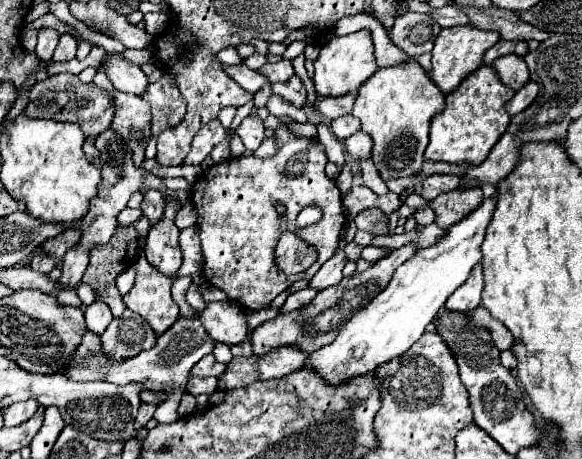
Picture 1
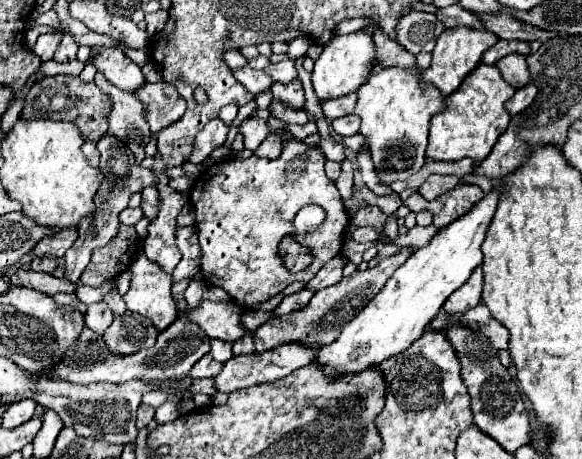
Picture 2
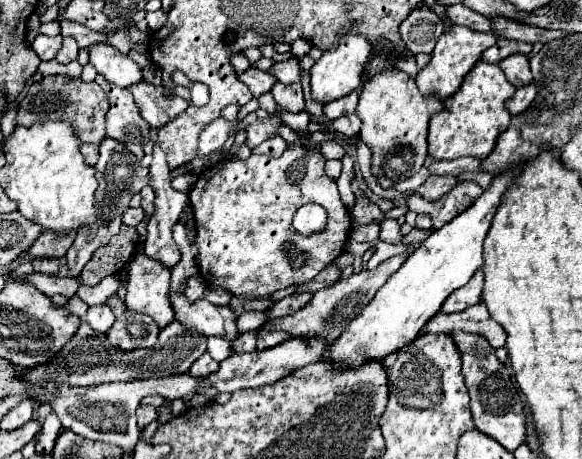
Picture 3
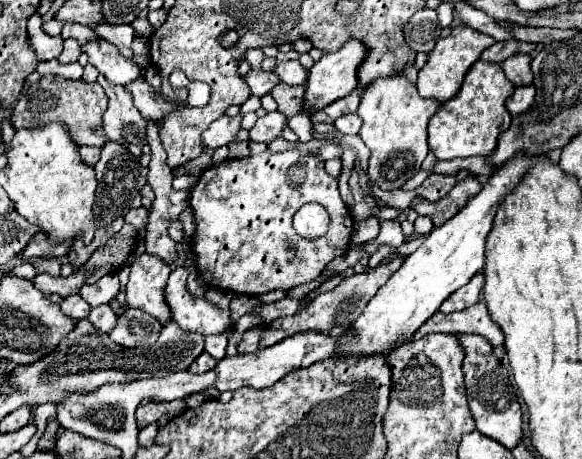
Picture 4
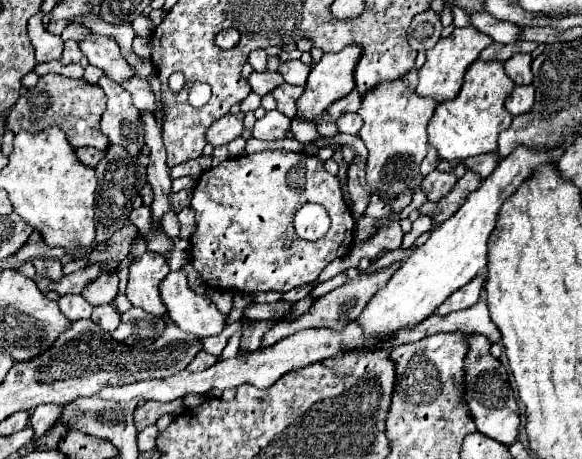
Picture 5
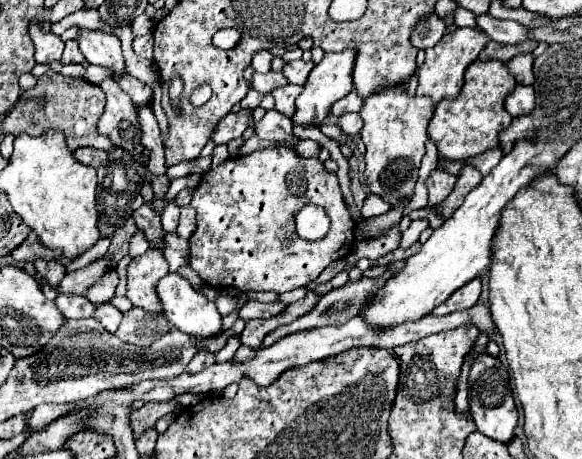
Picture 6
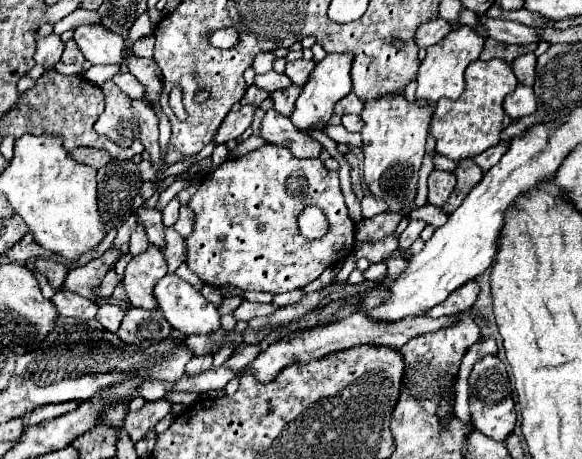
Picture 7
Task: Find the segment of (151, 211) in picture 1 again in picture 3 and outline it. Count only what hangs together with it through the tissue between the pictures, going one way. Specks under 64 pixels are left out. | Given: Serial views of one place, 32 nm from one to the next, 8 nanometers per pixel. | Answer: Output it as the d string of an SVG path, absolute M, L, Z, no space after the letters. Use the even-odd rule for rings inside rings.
M144 186L140 194L142 194L142 208L144 208L146 214L150 216L150 214L154 212L154 192L152 192L150 186Z

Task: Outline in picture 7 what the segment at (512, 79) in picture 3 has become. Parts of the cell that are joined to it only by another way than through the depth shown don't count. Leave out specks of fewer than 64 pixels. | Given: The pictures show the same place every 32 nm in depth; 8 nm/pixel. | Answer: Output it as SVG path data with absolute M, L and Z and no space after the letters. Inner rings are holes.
M524 54L520 58L516 58L512 62L512 70L518 78L520 84L524 86L532 86L534 84L534 76L536 76L536 56L534 54Z

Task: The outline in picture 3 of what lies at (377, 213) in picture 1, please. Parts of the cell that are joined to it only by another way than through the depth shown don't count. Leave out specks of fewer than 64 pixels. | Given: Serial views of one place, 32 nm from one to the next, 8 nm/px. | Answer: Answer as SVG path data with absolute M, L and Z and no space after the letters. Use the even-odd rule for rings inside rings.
M356 176L352 178L352 192L354 192L354 196L356 196L356 206L352 208L352 222L354 224L368 224L368 222L372 222L372 220L382 220L382 210L378 208L378 206L374 206L366 196L364 196L364 192L360 190L360 186L358 186L358 180L356 180Z

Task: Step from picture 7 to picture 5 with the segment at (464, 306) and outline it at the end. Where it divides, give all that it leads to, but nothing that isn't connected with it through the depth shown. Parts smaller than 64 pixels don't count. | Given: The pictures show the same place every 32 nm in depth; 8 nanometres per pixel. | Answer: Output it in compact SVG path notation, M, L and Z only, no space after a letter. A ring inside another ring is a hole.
M476 276L476 280L468 282L464 288L456 290L444 304L440 304L440 308L436 308L436 314L450 314L450 312L456 312L456 310L464 310L464 308L474 306L478 302L482 284L484 284L484 278L482 276Z

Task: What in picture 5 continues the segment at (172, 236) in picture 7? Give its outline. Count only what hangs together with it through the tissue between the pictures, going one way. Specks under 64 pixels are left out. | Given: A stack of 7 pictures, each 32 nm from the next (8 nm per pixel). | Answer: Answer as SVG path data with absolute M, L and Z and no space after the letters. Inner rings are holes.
M170 238L172 248L166 254L166 260L170 264L170 270L180 270L184 264L188 264L190 258L190 242L182 238Z

